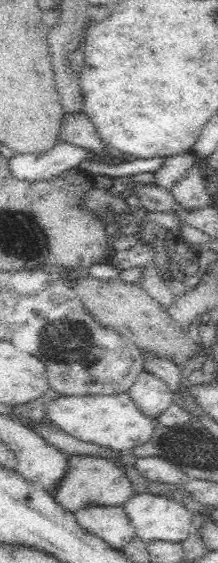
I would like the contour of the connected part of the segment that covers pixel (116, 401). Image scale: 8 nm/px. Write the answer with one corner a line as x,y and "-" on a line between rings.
129,393
113,395
66,396
50,400
44,406
47,418
60,431
78,440
105,446
113,451
130,452
136,446
148,442
154,433
157,420
146,416
136,408

